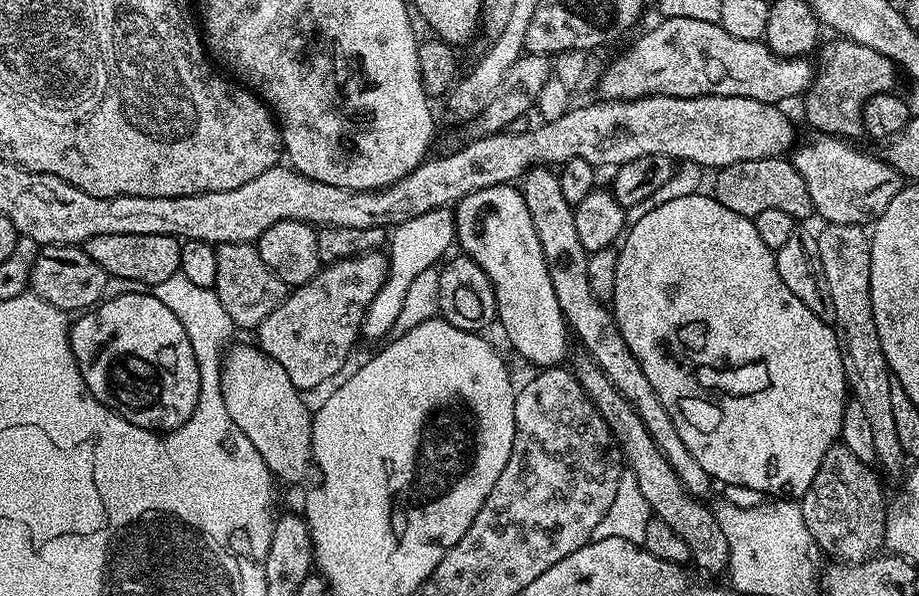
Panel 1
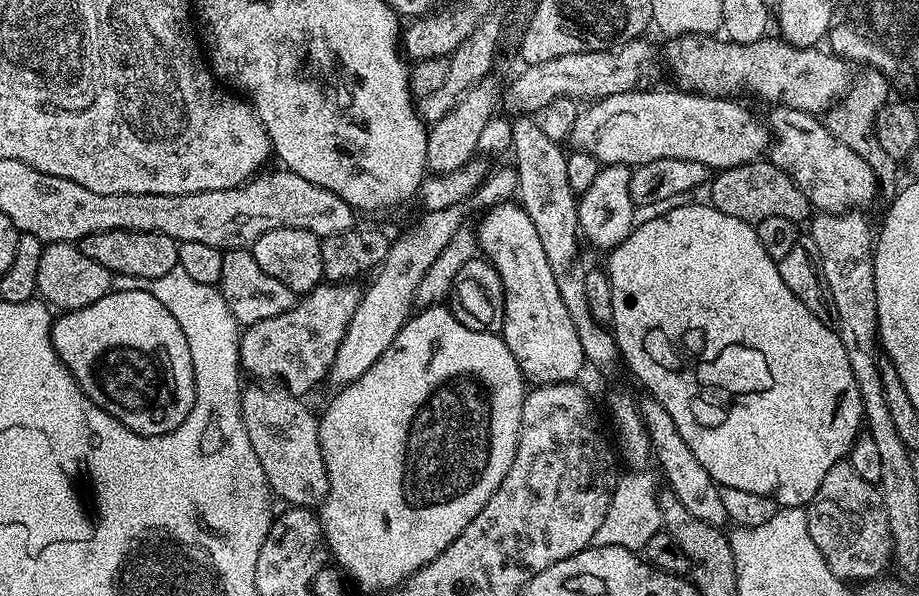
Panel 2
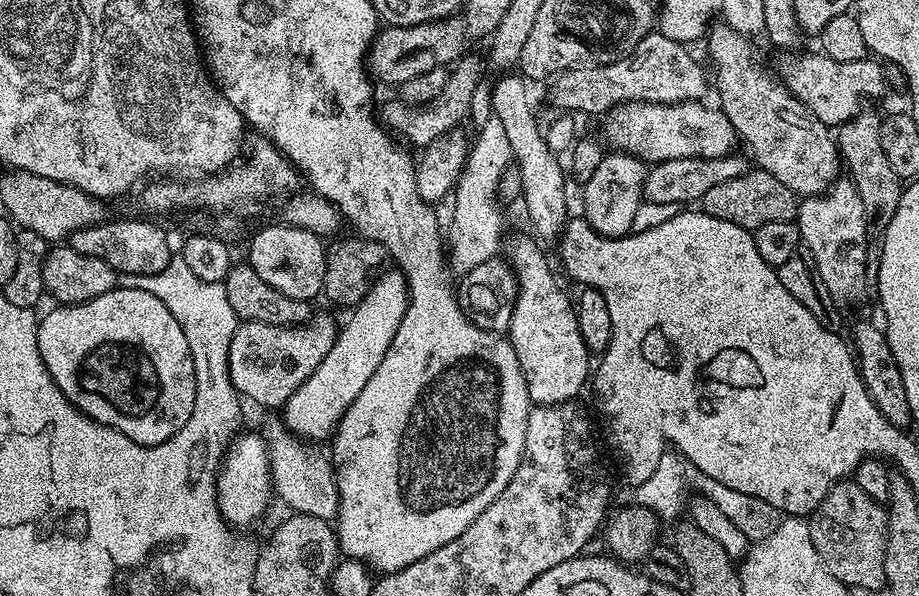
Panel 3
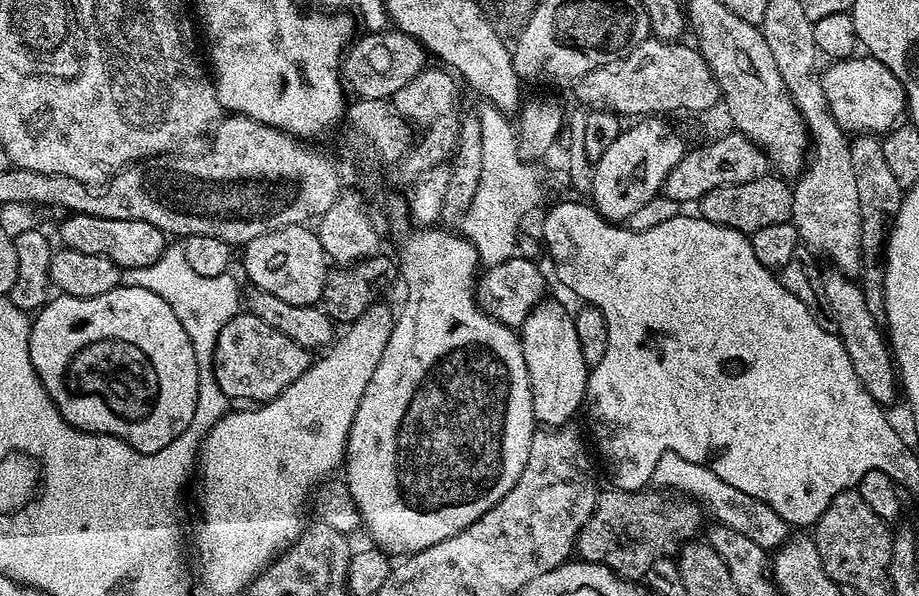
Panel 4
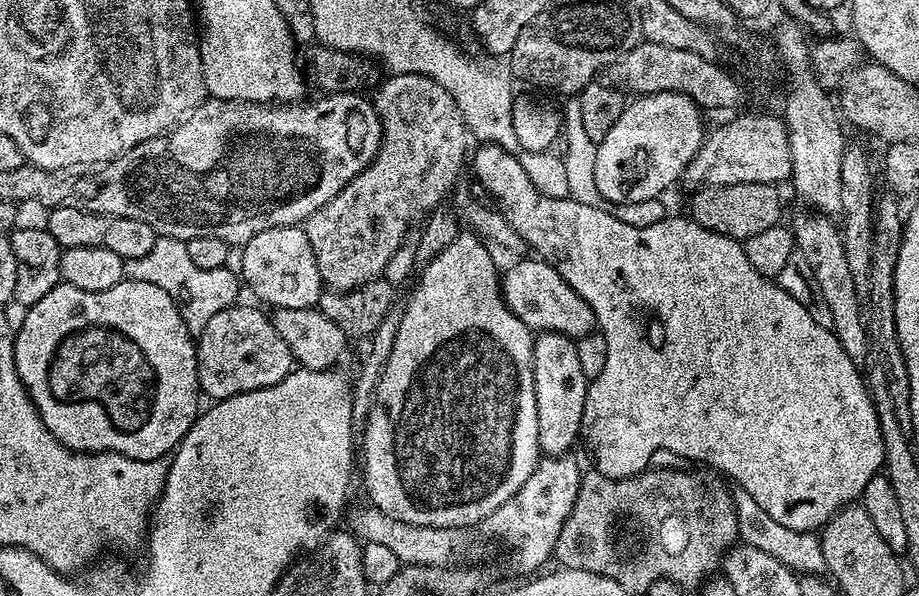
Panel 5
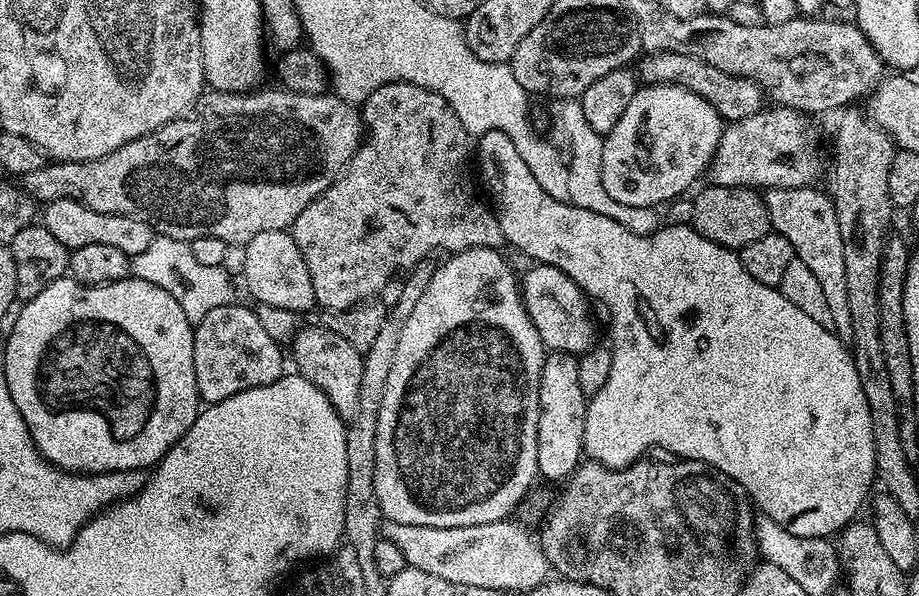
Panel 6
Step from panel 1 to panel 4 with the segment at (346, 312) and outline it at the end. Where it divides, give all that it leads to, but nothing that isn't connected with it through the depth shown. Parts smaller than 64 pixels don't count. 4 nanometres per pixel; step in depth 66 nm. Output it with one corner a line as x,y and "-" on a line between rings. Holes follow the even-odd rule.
241,314
222,326
218,346
212,352
212,369
218,386
222,386
222,394
226,394
229,401
263,402
273,400
286,386
302,378
310,363
308,356
309,349
298,346
298,342
286,338
286,334
274,330
274,326
266,326
262,318

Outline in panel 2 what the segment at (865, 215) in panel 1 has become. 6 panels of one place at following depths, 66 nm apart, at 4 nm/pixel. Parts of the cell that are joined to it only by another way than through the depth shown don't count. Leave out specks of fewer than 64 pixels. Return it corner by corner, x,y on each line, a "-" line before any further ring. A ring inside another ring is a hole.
773,107
773,112
766,116
766,123
770,129
770,159
774,166
778,166
789,176
806,194
809,205
820,212
847,212
849,210
867,209
867,204
878,196
878,185
874,170
854,154
854,150
842,146
830,130
826,130
823,119
819,115
793,108

